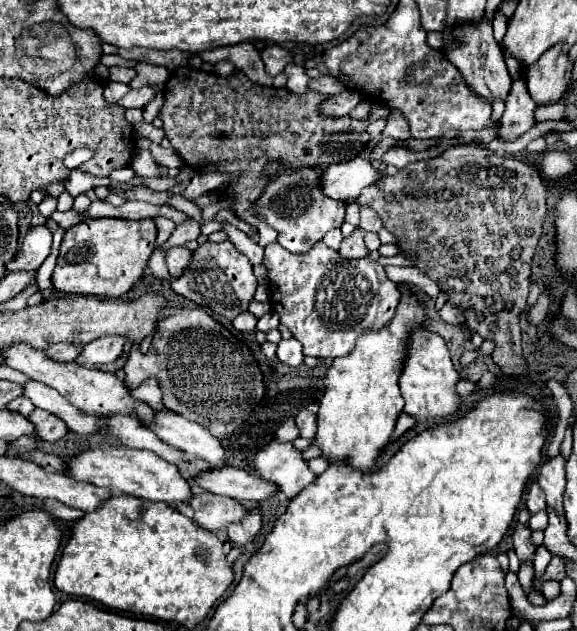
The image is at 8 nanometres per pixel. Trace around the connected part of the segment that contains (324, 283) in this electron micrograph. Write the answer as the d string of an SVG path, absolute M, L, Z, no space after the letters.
M318 241L310 251L302 255L288 253L278 243L270 243L264 247L264 263L268 269L268 285L272 291L270 303L272 309L280 315L280 323L292 331L292 337L298 339L304 347L304 355L312 357L344 357L352 351L356 339L372 329L378 331L384 323L388 323L398 307L400 291L398 285L386 277L382 265L372 261L370 257L362 259L342 259L338 251L332 251L324 241Z

